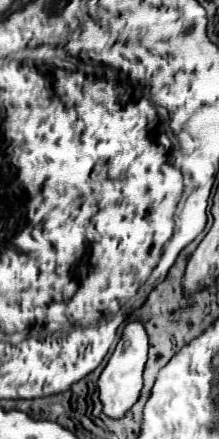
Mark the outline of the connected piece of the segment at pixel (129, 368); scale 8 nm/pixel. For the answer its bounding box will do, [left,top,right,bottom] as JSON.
[99,321,149,419]

